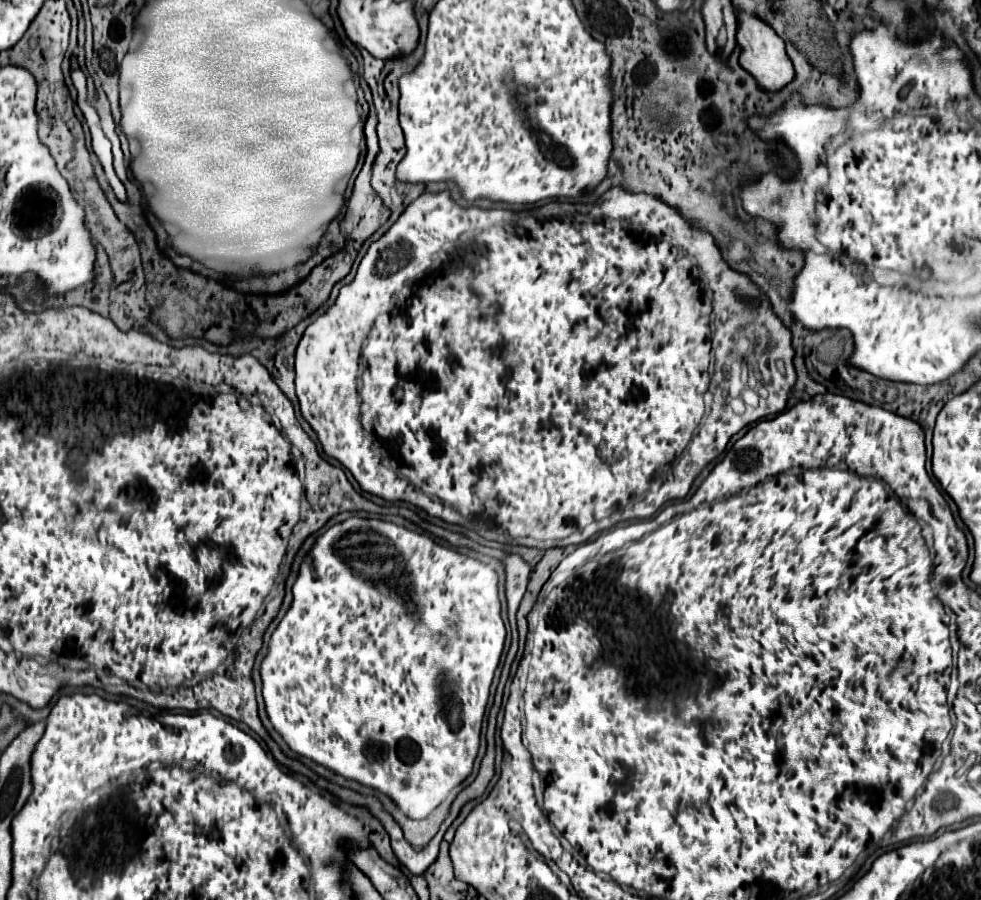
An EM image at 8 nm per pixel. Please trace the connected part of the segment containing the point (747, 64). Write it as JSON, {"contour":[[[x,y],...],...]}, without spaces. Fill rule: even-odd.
{"contour":[[[739,12],[737,14],[737,44],[741,46],[741,66],[747,72],[753,72],[757,76],[757,82],[765,90],[781,90],[785,84],[793,80],[793,64],[789,64],[789,58],[785,56],[785,44],[783,40],[773,32],[769,24],[765,24],[755,14]]]}

